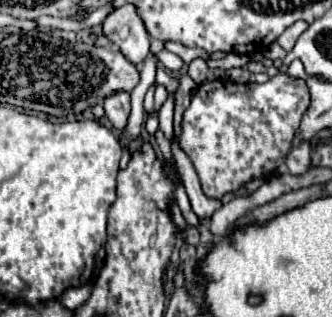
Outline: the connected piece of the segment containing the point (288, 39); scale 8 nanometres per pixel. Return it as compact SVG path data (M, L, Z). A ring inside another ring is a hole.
M296 22L296 24L292 24L280 38L278 38L278 44L286 50L286 52L290 52L292 48L294 48L294 42L298 40L298 36L304 32L308 28L308 24L306 22Z

